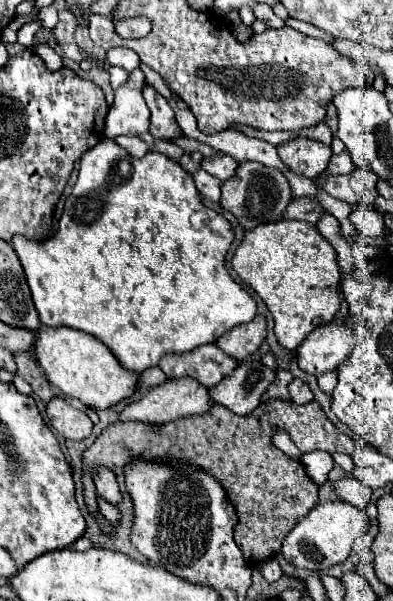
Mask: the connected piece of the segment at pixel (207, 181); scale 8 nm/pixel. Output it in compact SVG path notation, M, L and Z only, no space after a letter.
M199 169L199 171L193 173L193 181L195 181L199 193L203 193L209 201L219 203L219 199L221 199L221 181L217 181L217 177L211 177L209 173Z

